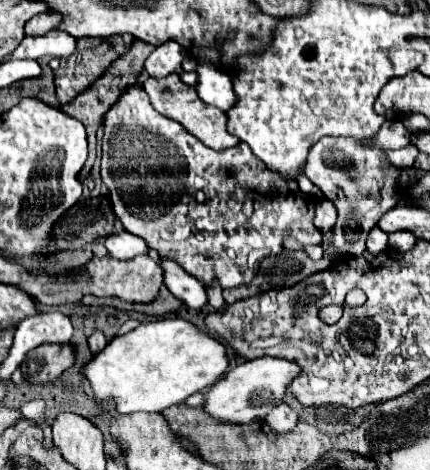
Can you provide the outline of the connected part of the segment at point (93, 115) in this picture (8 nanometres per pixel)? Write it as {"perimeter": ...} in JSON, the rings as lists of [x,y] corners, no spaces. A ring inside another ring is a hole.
{"perimeter":[[[134,40],[132,46],[130,46],[130,50],[128,50],[124,56],[120,56],[118,60],[114,60],[114,62],[110,64],[110,68],[108,68],[88,90],[84,90],[82,94],[78,94],[70,104],[60,106],[62,112],[66,112],[68,116],[80,120],[80,122],[84,124],[84,128],[86,128],[90,158],[88,158],[86,166],[84,166],[84,170],[82,170],[84,174],[90,172],[90,168],[92,168],[92,164],[94,164],[94,158],[96,158],[96,130],[98,130],[98,126],[100,126],[100,122],[102,122],[106,110],[110,110],[110,106],[120,98],[120,94],[122,94],[128,86],[136,84],[136,80],[138,80],[138,76],[140,76],[140,72],[142,72],[142,68],[144,68],[144,60],[146,60],[144,54],[148,56],[152,50],[154,50],[154,46],[150,46],[150,44],[146,44],[146,42],[142,44],[142,42]]]}

